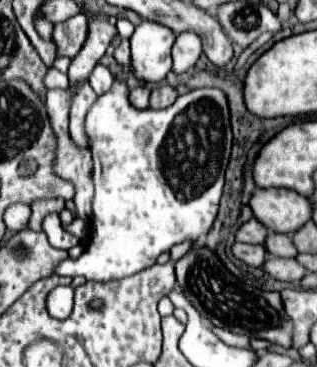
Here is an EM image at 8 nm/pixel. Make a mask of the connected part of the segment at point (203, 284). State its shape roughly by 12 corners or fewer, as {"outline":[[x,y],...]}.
{"outline":[[206,244],[174,262],[202,318],[290,346],[278,292],[246,286]]}

